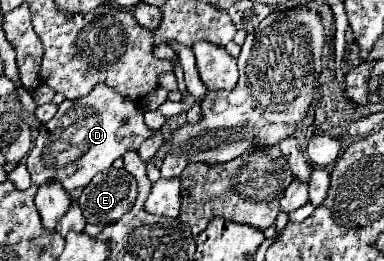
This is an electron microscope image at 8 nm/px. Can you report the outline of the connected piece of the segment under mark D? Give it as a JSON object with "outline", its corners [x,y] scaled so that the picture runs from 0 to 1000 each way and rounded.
{"outline":[[[250,326],[250,349],[234,349],[224,372],[151,402],[146,441],[109,479],[68,602],[68,640],[89,709],[151,693],[172,739],[188,739],[224,716],[250,663],[276,655],[328,579],[354,579],[401,510],[380,487],[370,418],[354,395],[302,364],[286,333]]]}

